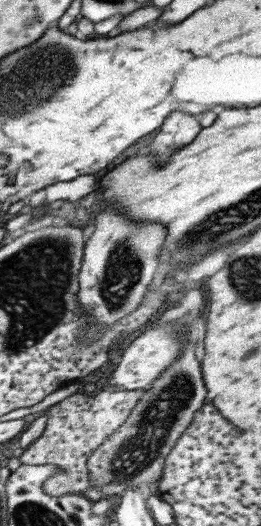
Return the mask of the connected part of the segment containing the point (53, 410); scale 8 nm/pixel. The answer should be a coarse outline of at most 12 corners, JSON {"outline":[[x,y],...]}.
{"outline":[[145,392],[74,393],[19,457],[55,464],[54,496],[91,488],[90,457]]}

